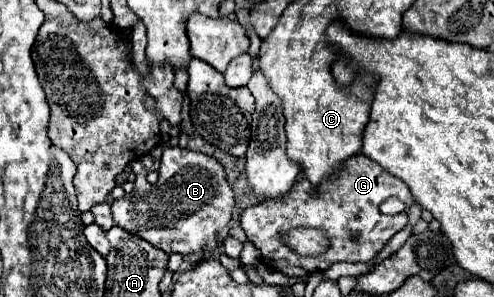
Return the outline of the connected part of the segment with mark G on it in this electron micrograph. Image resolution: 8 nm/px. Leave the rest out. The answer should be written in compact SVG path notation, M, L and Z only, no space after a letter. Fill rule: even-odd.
M359 153L347 161L347 169L343 169L343 173L333 181L313 185L305 177L299 177L293 185L293 193L289 193L285 201L277 201L277 205L273 205L273 201L269 201L269 205L259 203L245 209L241 213L241 227L245 229L247 239L261 251L265 265L285 273L287 277L309 275L313 271L325 271L337 261L371 261L373 255L407 225L405 211L397 215L385 215L379 211L379 205L387 197L397 197L405 205L415 203L409 187L399 177ZM299 227L321 229L329 239L329 249L317 257L303 257L289 249L281 237L285 231Z

